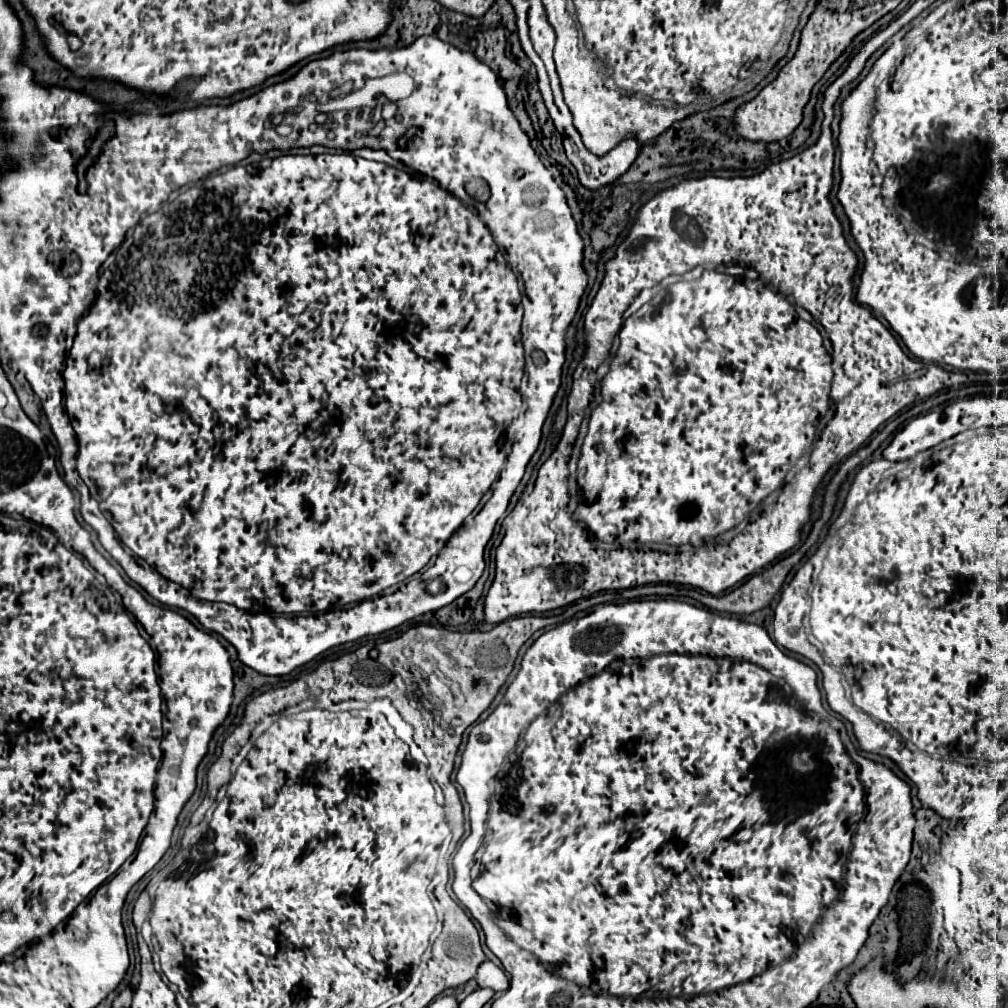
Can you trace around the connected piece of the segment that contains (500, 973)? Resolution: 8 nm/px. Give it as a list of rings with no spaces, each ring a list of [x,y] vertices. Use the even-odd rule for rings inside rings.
[[[484,961],[476,973],[478,987],[490,987],[494,991],[504,991],[508,987],[508,977],[504,969],[496,967],[492,961]]]

